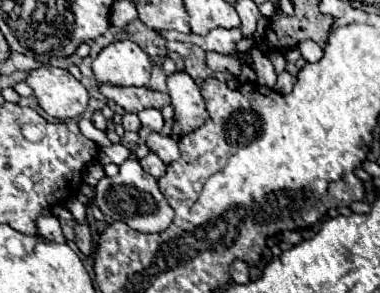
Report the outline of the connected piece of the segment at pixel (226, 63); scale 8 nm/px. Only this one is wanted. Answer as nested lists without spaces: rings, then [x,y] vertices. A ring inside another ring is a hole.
[[[205,53],[205,65],[211,67],[213,71],[221,71],[221,73],[231,73],[231,75],[239,75],[241,63],[237,57],[229,57],[229,55],[219,55],[219,53]]]

